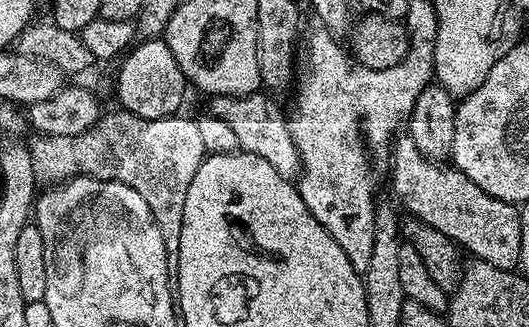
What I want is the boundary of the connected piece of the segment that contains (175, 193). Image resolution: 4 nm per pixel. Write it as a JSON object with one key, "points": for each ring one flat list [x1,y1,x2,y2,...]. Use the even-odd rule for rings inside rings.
{"points":[[122,109,115,113,105,113,86,132,78,132,78,136,33,137,30,149,34,172,41,183,48,182,44,184,63,184,70,178,97,178,134,188,150,204,150,212,154,212,154,220,168,242,169,255,174,256,178,240,182,240,186,191,206,156,196,118,139,118]]}

